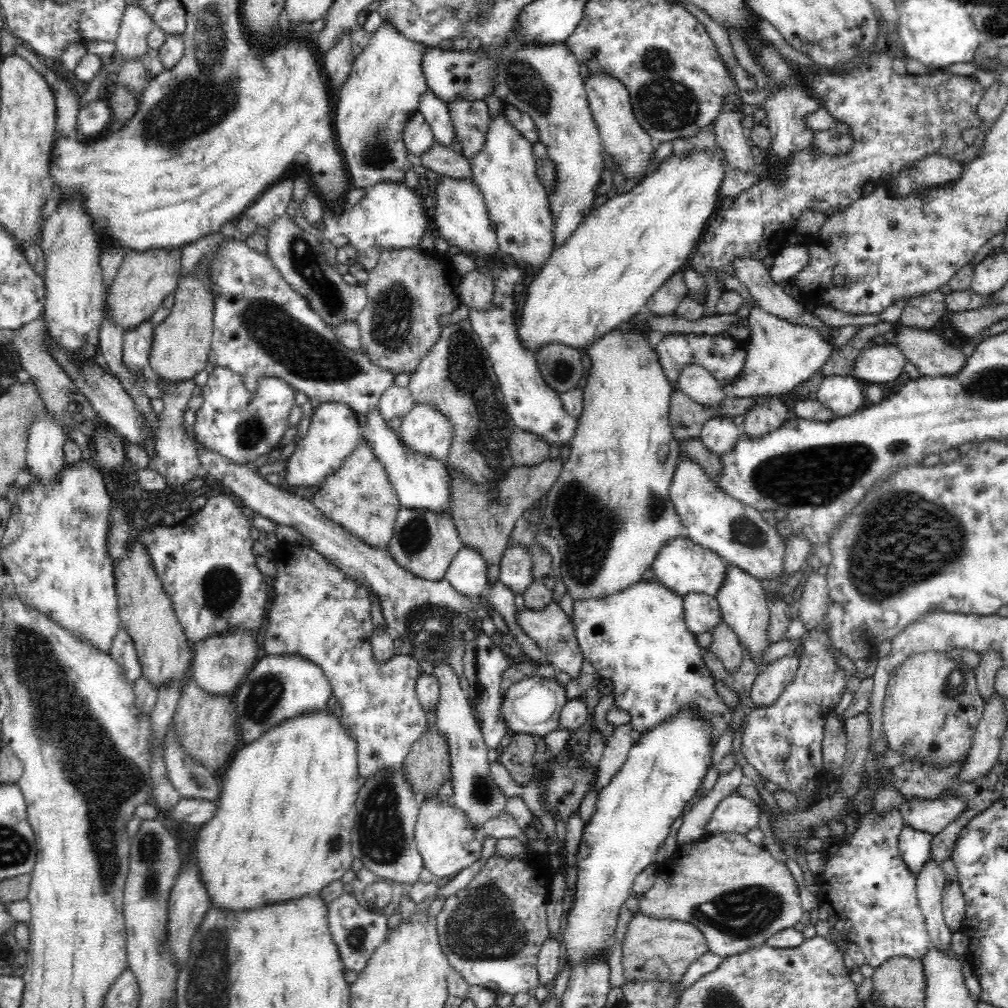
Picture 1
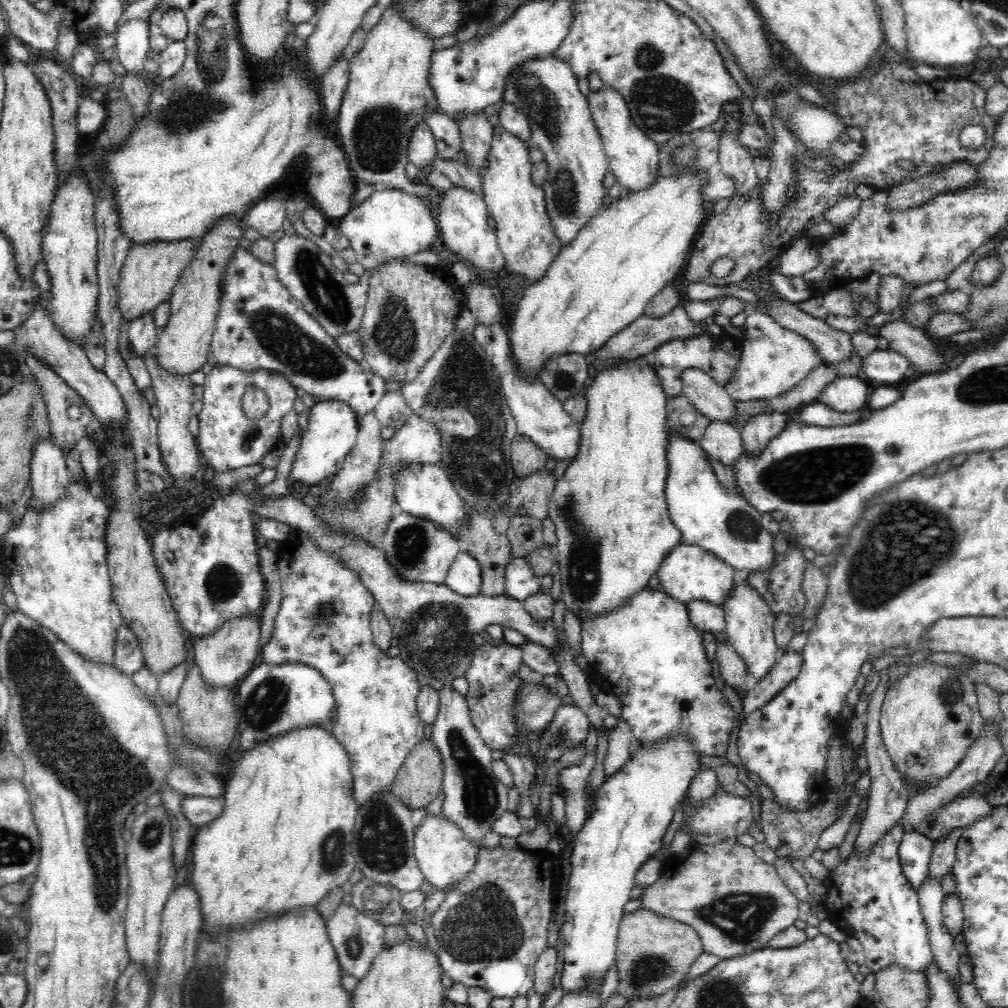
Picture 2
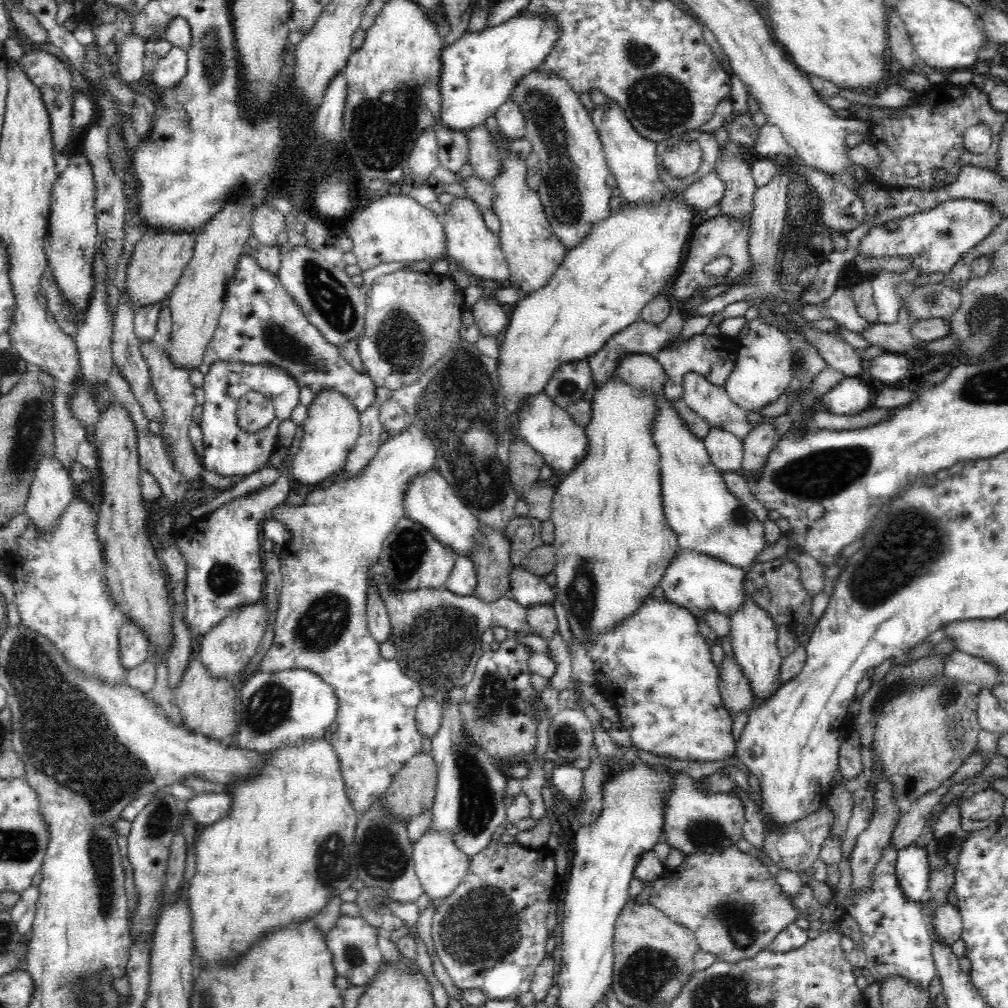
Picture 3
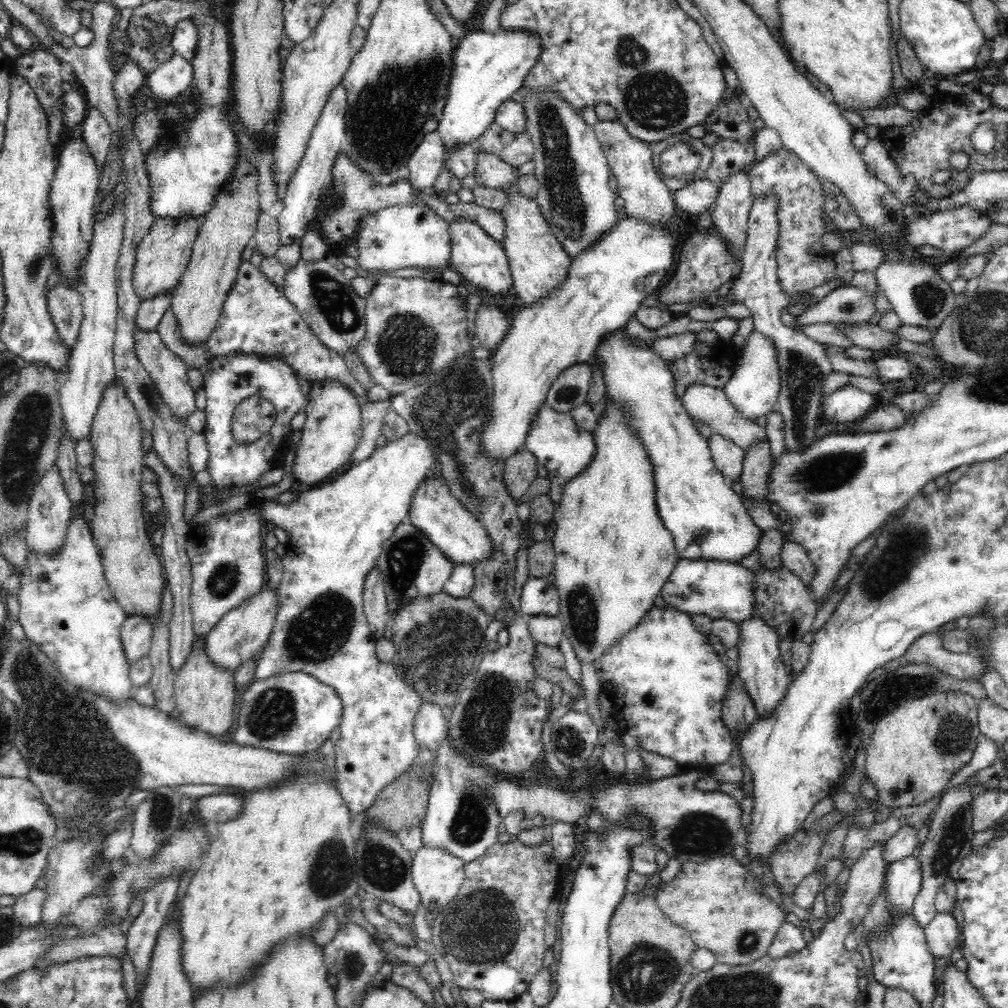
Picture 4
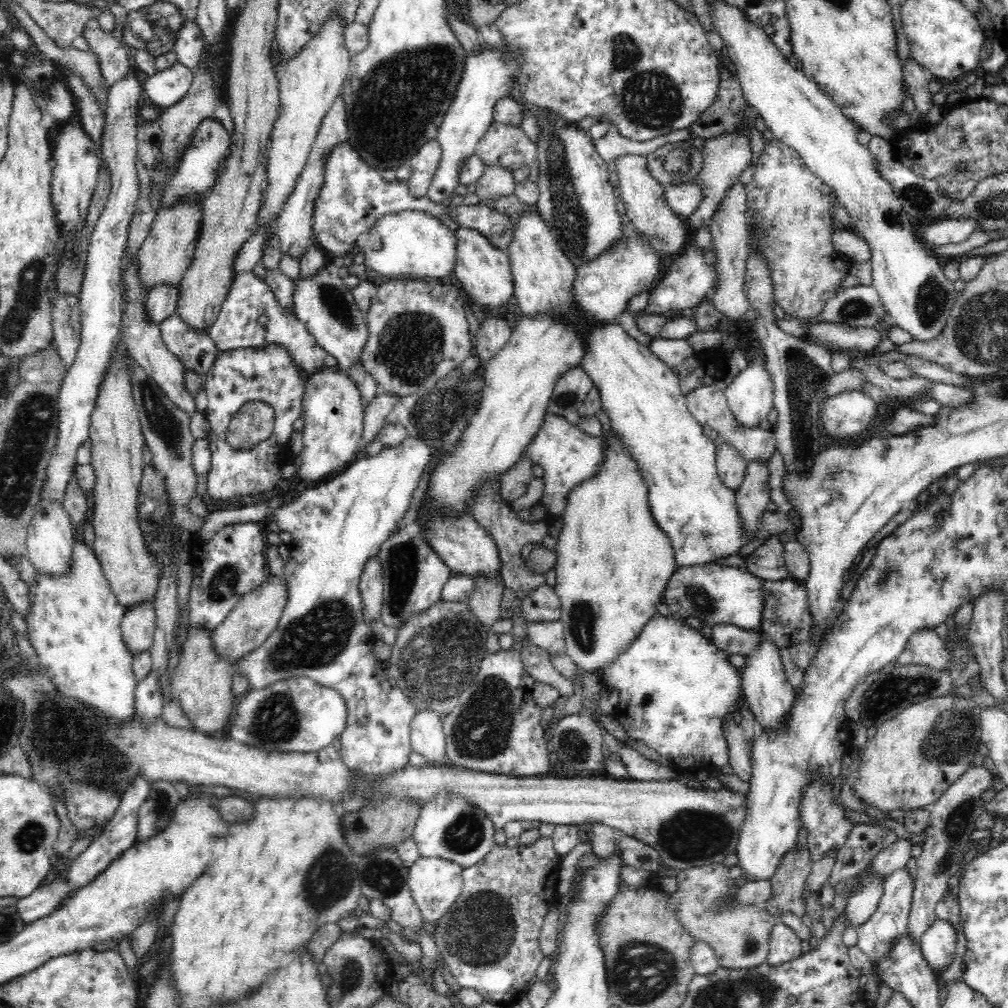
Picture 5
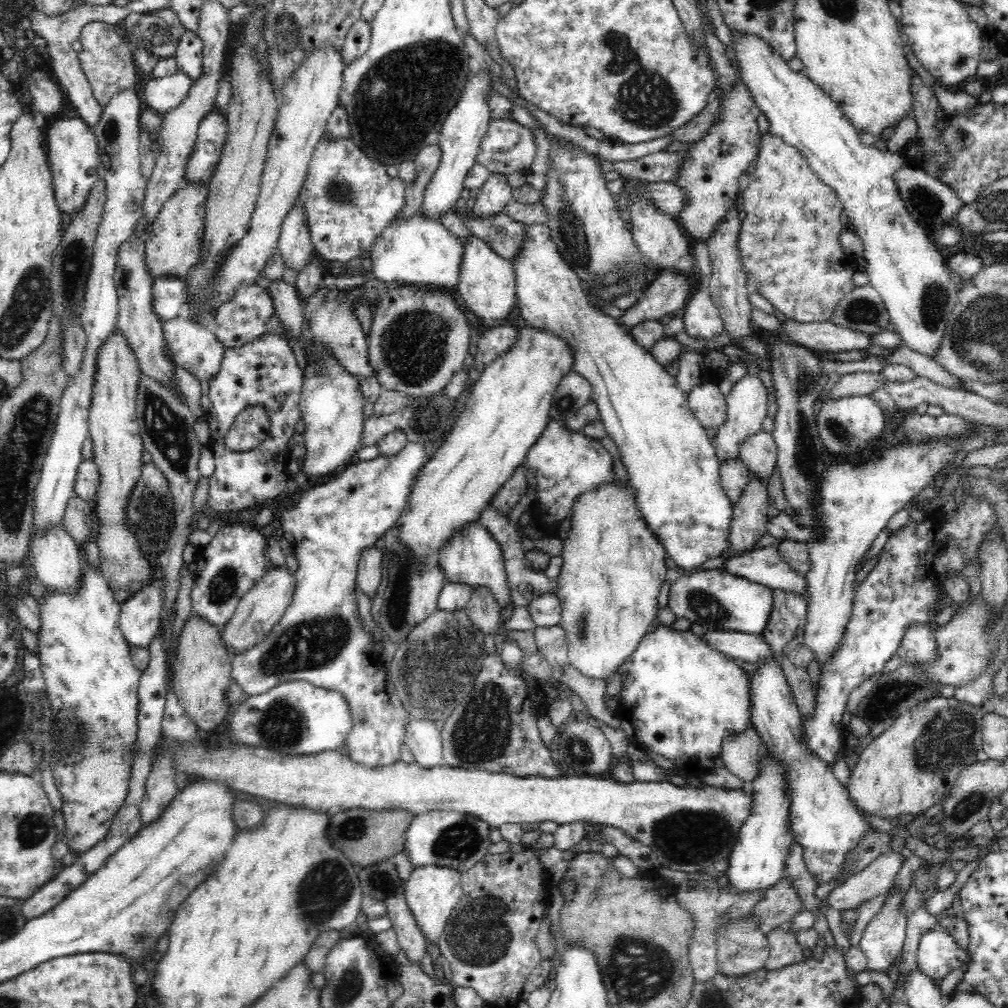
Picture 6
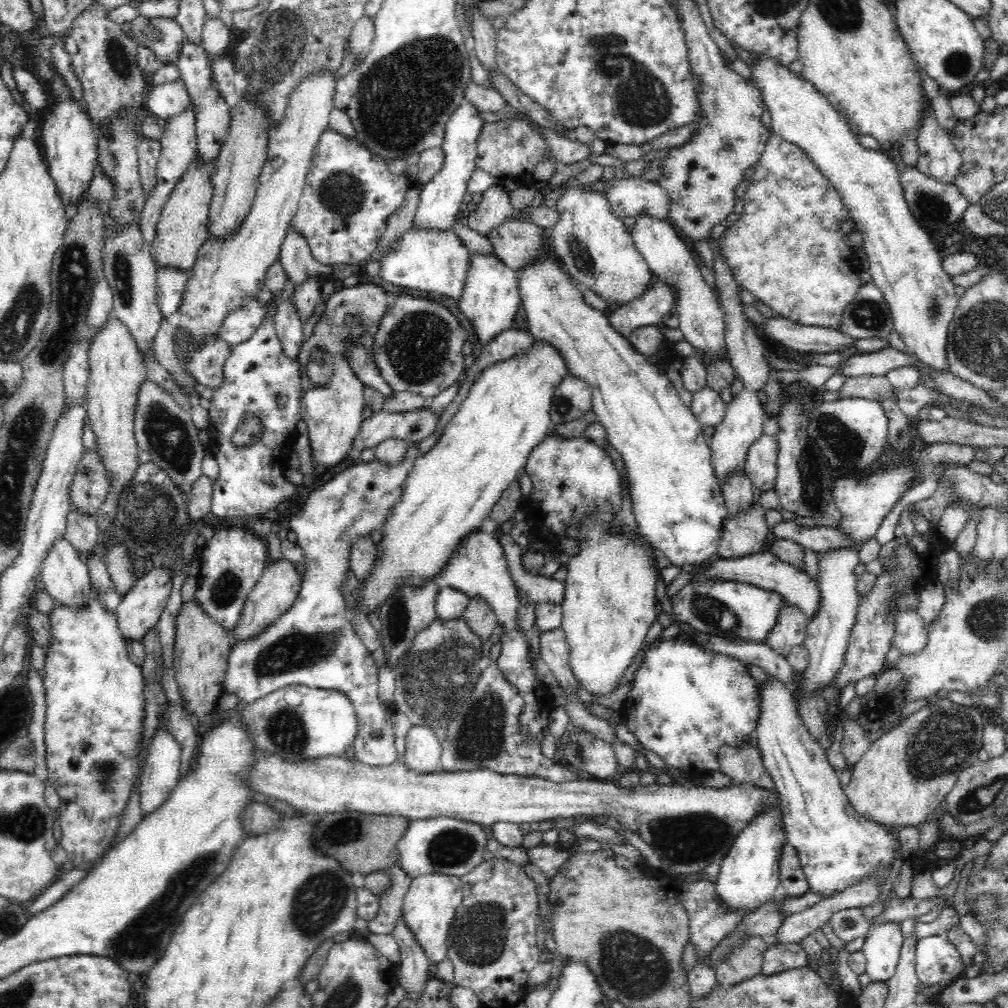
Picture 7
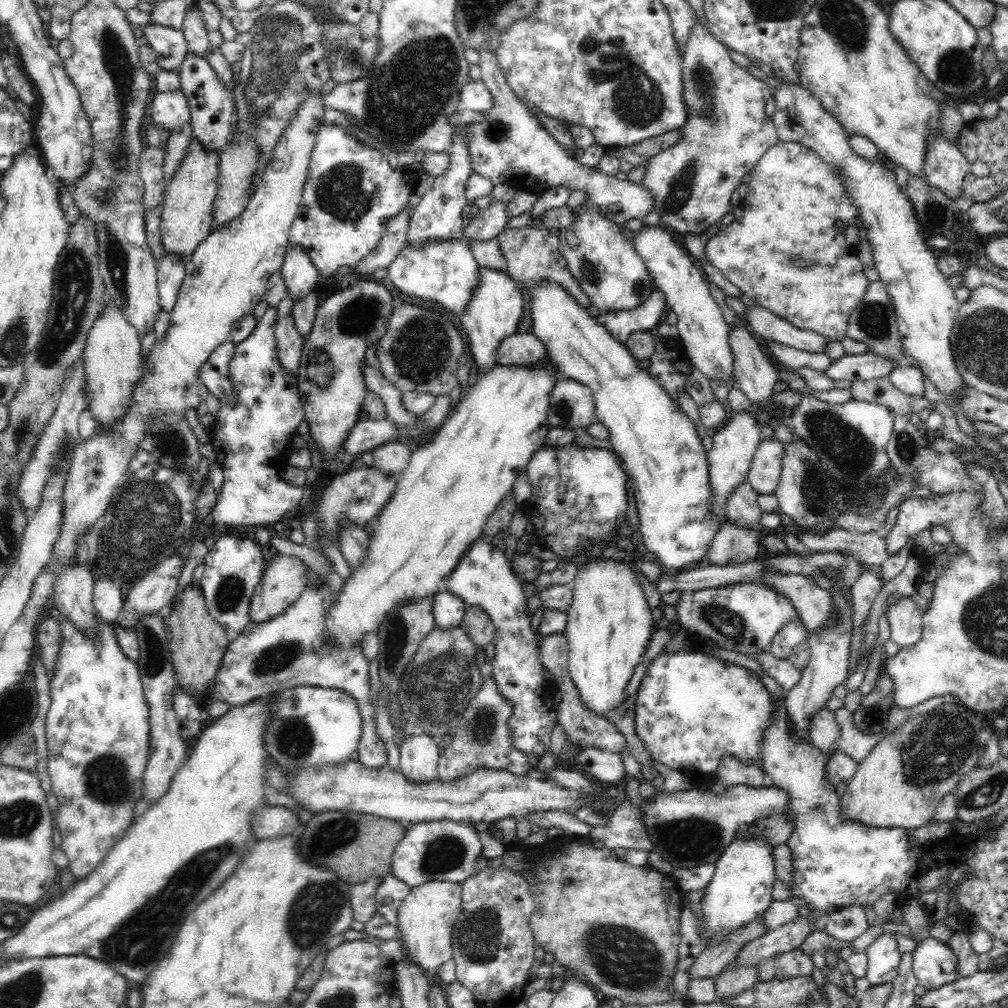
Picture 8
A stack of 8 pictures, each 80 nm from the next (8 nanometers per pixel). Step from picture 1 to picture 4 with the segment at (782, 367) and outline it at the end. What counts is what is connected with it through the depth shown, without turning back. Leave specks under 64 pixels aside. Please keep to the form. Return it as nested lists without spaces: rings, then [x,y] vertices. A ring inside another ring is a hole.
[[[753,331],[743,347],[740,367],[722,389],[742,417],[756,422],[760,417],[766,417],[776,409],[778,388],[780,388],[780,373],[776,365],[776,349],[768,338],[762,336],[760,332]]]

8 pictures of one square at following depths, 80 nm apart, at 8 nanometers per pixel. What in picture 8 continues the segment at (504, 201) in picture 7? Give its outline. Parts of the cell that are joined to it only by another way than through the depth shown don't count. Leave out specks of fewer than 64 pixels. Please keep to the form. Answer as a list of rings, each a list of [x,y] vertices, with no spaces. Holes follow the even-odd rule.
[[[492,202],[492,206],[488,206],[486,210],[480,210],[478,216],[474,217],[472,222],[466,226],[463,231],[463,239],[468,243],[468,247],[471,248],[469,241],[490,241],[496,239],[504,230],[509,215],[507,214],[505,204]]]

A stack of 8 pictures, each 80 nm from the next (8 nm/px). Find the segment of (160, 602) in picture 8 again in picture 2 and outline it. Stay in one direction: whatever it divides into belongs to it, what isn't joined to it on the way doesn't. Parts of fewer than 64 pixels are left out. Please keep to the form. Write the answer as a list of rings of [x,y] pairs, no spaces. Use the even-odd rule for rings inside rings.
[[[122,625],[117,632],[115,642],[116,669],[124,675],[132,676],[144,665],[141,644],[128,625]]]

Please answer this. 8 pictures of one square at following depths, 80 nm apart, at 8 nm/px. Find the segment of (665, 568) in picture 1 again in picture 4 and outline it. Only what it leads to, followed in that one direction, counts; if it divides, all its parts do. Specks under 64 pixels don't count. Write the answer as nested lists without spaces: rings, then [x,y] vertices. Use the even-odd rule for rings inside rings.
[[[684,559],[677,562],[660,595],[670,609],[682,611],[690,616],[704,614],[712,621],[726,619],[740,624],[757,616],[753,593],[754,579],[755,573],[738,563]]]

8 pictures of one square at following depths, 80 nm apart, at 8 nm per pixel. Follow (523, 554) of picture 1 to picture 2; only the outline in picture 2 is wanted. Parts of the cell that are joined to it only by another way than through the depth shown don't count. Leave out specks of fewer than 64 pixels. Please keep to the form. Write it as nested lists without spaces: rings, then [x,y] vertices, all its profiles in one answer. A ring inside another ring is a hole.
[[[524,558],[510,559],[505,568],[505,594],[523,603],[533,594],[542,593],[541,580]]]

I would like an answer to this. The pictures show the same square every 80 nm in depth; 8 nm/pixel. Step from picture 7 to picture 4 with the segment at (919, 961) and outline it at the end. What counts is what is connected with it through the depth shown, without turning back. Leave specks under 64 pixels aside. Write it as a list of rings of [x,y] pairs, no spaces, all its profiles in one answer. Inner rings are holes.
[[[937,912],[923,931],[934,964],[941,967],[941,963],[948,961],[958,946],[958,924],[954,915]]]

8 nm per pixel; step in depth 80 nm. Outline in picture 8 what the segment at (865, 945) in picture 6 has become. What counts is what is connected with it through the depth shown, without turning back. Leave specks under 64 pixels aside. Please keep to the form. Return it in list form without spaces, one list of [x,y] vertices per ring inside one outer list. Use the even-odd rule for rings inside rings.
[[[885,934],[876,937],[876,940],[867,949],[867,971],[865,977],[870,986],[891,983],[898,974],[901,955],[894,939],[894,935]]]

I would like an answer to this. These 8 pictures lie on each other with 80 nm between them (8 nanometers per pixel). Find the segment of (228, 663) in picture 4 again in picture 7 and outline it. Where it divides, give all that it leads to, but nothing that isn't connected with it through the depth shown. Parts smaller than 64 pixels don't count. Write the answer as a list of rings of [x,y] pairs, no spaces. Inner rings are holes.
[[[284,557],[270,560],[244,603],[240,620],[233,630],[234,634],[230,634],[231,641],[241,642],[250,639],[266,629],[266,626],[269,626],[274,619],[292,606],[297,599],[301,582],[302,578],[296,569],[295,563],[286,560]]]

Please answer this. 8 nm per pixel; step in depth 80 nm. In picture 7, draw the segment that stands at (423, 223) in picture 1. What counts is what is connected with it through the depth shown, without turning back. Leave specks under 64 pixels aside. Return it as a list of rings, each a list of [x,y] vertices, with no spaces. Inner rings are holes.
[[[413,227],[382,258],[379,276],[394,286],[400,286],[405,292],[417,292],[425,297],[436,294],[459,304],[470,274],[470,258],[468,248],[454,231],[415,230]]]

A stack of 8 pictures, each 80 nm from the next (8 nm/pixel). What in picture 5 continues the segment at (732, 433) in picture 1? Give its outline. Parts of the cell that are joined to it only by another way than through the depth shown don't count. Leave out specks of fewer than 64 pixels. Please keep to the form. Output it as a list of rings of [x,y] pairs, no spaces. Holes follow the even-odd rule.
[[[717,443],[716,462],[718,477],[726,487],[734,492],[744,481],[746,476],[747,462],[739,455],[739,452],[728,443]]]

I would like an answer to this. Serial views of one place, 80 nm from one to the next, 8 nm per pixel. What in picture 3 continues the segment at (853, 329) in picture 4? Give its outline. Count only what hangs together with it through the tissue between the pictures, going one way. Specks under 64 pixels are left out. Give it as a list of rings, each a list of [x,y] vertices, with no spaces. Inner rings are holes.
[[[906,311],[902,312],[898,317],[898,322],[892,324],[892,326],[887,326],[886,324],[872,323],[866,328],[862,333],[864,341],[870,346],[880,346],[888,353],[900,353],[912,350],[914,345],[917,344],[917,340],[910,333],[910,318],[906,315]]]

